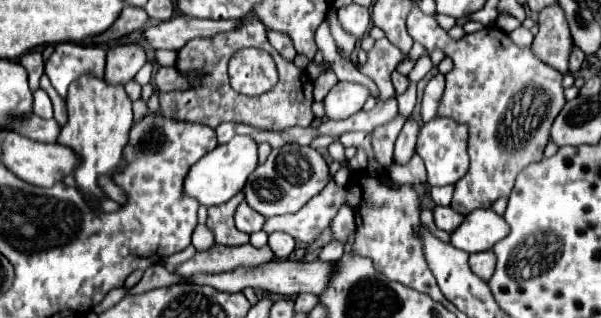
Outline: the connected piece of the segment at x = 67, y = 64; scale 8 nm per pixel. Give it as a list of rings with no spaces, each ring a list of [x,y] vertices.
[[[57,44],[49,62],[45,64],[45,74],[49,76],[53,88],[61,98],[67,98],[67,88],[81,76],[103,78],[105,72],[105,50],[99,46],[83,44]]]

